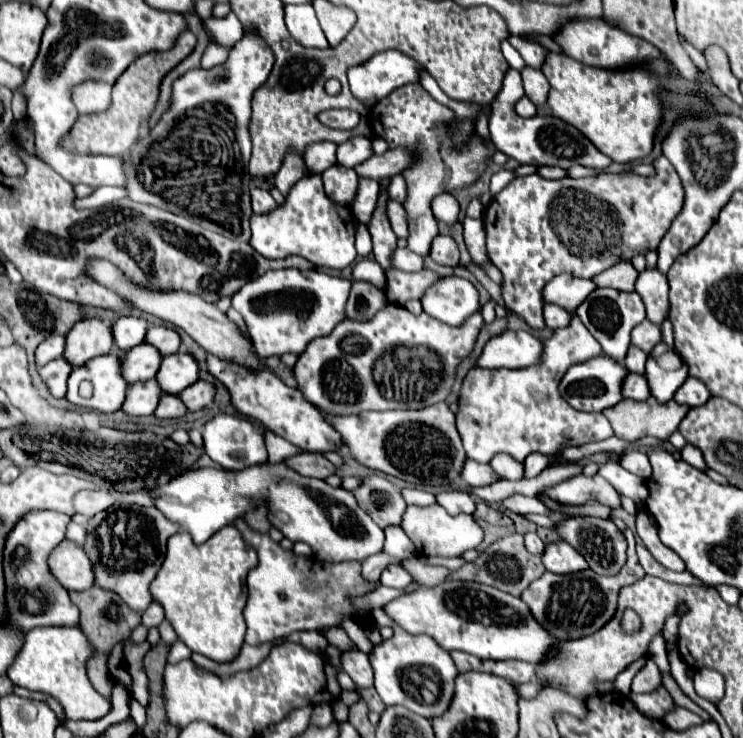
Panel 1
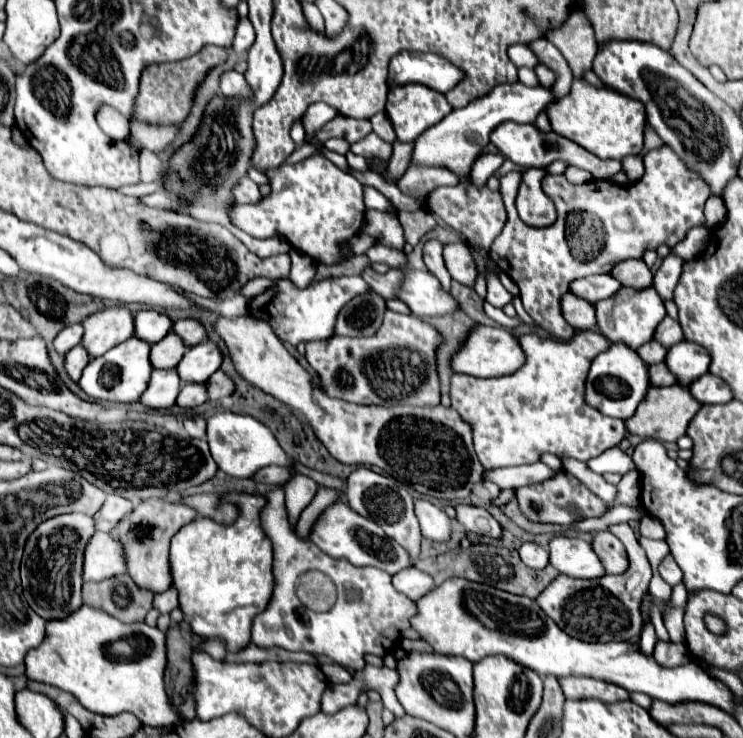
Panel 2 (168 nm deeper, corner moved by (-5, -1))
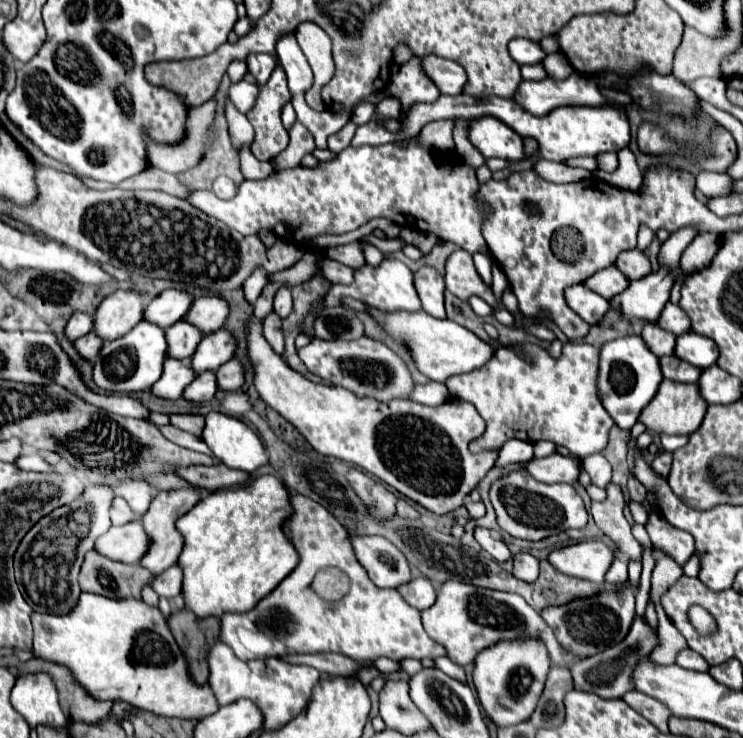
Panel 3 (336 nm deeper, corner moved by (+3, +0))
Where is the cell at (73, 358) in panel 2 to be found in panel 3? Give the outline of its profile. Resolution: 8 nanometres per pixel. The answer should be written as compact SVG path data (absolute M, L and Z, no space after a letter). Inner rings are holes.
M90 332L90 334L86 334L86 336L78 338L78 340L74 340L74 348L76 348L76 352L84 360L94 360L98 356L100 346L102 346L102 340L94 332Z

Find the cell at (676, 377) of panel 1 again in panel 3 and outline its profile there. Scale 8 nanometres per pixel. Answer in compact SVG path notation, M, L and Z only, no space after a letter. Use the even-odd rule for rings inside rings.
M686 332L676 338L674 354L682 360L688 360L688 364L694 364L704 370L716 362L718 348L714 340L708 340L706 336L700 336L694 332Z

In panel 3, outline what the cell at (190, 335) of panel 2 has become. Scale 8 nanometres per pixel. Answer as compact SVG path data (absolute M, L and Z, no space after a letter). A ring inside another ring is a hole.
M210 296L210 298L198 298L182 320L190 320L190 324L194 324L202 334L210 334L222 328L226 316L228 316L226 302Z

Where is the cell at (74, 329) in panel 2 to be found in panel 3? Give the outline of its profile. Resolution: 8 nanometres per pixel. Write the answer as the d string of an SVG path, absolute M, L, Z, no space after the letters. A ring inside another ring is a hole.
M76 312L76 314L68 320L68 324L66 324L66 328L64 328L64 336L66 336L70 342L74 342L74 340L78 340L80 336L86 336L92 328L94 328L92 316L82 314L82 312Z

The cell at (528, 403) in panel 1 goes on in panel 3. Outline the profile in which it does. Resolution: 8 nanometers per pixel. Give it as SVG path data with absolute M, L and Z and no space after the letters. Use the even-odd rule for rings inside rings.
M518 342L512 346L502 346L496 350L494 358L480 370L450 376L446 388L452 398L470 402L476 406L478 414L486 420L486 432L470 442L472 452L498 452L508 440L518 438L526 442L550 440L556 446L568 448L574 456L586 458L598 454L608 444L608 432L614 426L614 420L606 414L596 392L596 374L598 374L598 348L588 342L566 342L562 354L552 358L550 352L538 344Z

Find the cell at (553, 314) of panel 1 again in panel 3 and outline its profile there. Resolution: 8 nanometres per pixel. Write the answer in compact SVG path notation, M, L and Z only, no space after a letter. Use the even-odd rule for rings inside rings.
M576 284L576 286L570 286L566 288L564 292L566 296L566 304L590 326L598 324L598 320L608 312L610 304L606 298L594 294L592 290L588 290L586 286L582 284Z

